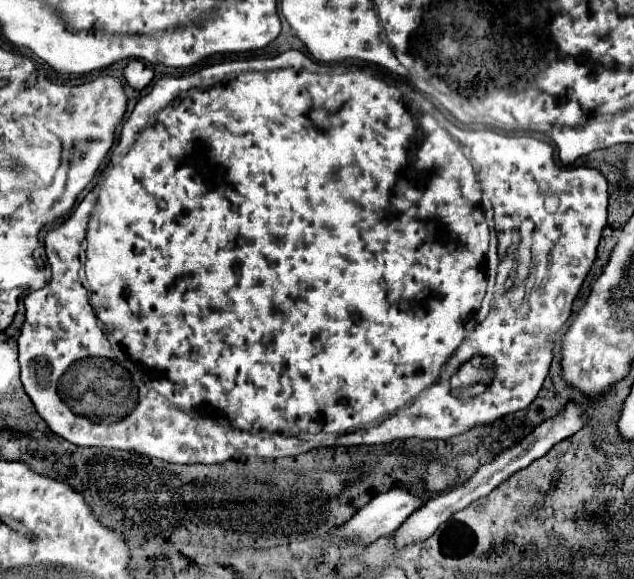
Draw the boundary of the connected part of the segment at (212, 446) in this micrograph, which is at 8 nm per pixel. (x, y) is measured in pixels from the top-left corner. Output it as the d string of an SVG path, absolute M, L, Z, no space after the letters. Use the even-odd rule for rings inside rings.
M288 49L288 51L284 51L284 53L280 53L280 55L275 57L250 57L248 59L213 64L204 67L202 71L188 75L188 77L180 77L180 79L164 77L164 79L156 81L156 85L152 87L152 91L136 103L132 115L123 124L120 131L120 139L118 139L116 149L114 149L114 153L110 157L110 163L100 172L98 185L93 188L98 193L92 189L78 203L78 207L70 215L70 219L64 221L58 229L54 229L54 231L50 231L46 235L44 247L46 247L46 257L48 257L50 267L52 267L52 279L42 289L32 291L24 299L24 303L26 303L26 321L22 325L22 333L20 333L20 339L18 339L18 345L20 345L20 357L18 359L20 359L20 367L22 367L22 385L26 389L26 395L32 399L36 411L40 413L40 417L48 423L48 427L56 435L60 435L66 441L70 441L74 445L80 445L80 447L114 447L114 449L142 453L146 457L158 457L158 459L168 461L168 463L224 463L224 461L230 461L230 459L238 461L238 459L246 459L246 457L266 457L266 459L296 457L296 455L302 455L302 453L306 453L310 449L316 449L316 447L380 445L396 441L396 439L410 439L410 437L416 437L416 439L422 439L422 441L426 441L426 439L450 439L454 435L466 433L468 429L472 429L478 423L482 423L482 425L494 423L496 419L500 419L500 417L504 417L508 413L516 413L520 409L526 409L536 399L536 395L542 389L542 383L544 383L544 379L548 375L548 367L550 367L550 361L552 361L552 347L554 347L552 345L552 335L558 333L564 327L564 323L568 321L568 317L572 313L572 303L574 303L578 291L580 291L580 285L582 285L584 277L588 275L588 271L590 271L590 267L592 267L592 263L596 259L596 247L598 247L598 241L600 241L600 233L602 233L602 229L606 225L608 181L606 181L606 177L598 169L592 169L592 167L562 167L562 165L556 165L554 151L552 151L552 145L548 141L540 141L540 139L528 137L528 135L504 135L504 133L496 133L492 129L462 129L447 120L440 113L432 114L428 109L422 111L418 103L420 103L420 97L416 101L406 101L406 97L402 97L402 93L398 93L398 89L394 89L394 85L390 85L390 83L386 83L381 77L374 75L374 72L367 66L321 63L310 59L310 57L306 57L302 51L296 51L296 49ZM521 222L534 223L532 237L530 237L531 245L529 245L533 253L529 267L529 276L532 276L530 277L532 279L530 283L532 285L530 285L530 289L524 289L524 285L520 289L510 289L512 277L500 275L500 279L498 279L498 273L500 273L500 269L498 269L500 267L500 255L502 255L502 261L506 261L506 237L502 233L508 233L508 231L514 229L516 235L518 235ZM476 320L477 324L482 323L476 327L476 331L470 337L466 337L468 329L476 323ZM86 357L102 357L106 361L74 363L74 361L80 361L80 359L86 359ZM474 359L480 361L480 365L474 365L476 367L474 373L478 373L476 379L474 379L474 383L460 385L460 367L464 363L474 361ZM482 383L484 383L484 391L474 395L472 385L478 387Z

